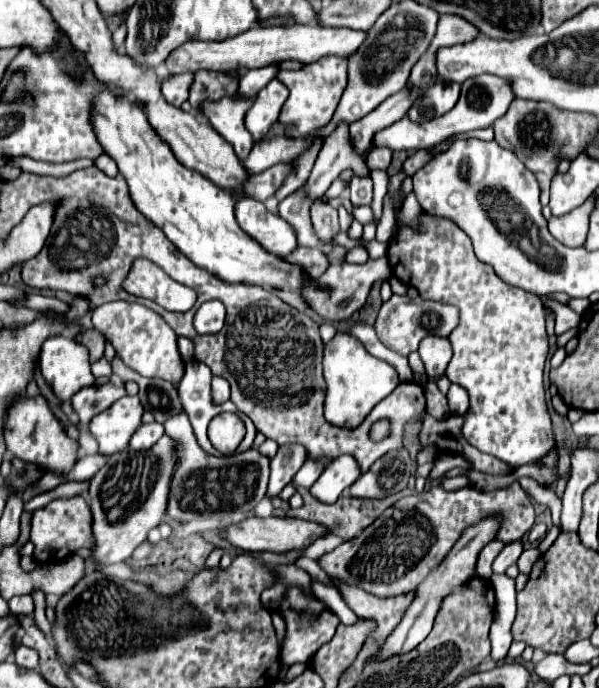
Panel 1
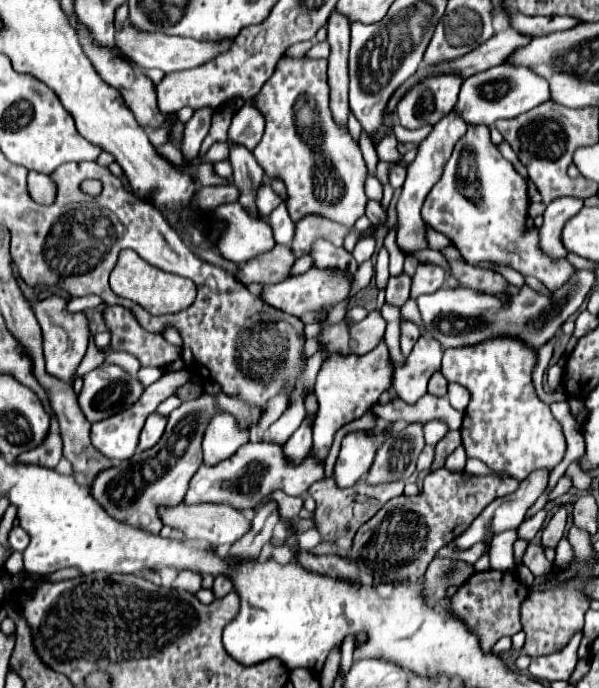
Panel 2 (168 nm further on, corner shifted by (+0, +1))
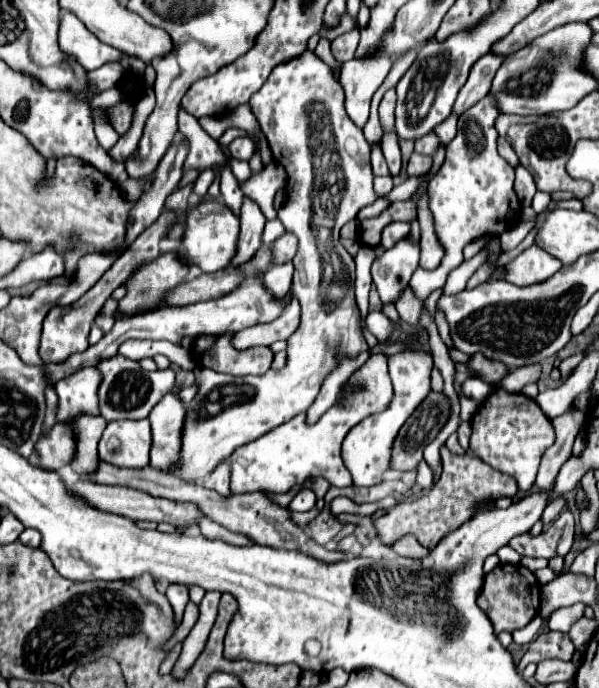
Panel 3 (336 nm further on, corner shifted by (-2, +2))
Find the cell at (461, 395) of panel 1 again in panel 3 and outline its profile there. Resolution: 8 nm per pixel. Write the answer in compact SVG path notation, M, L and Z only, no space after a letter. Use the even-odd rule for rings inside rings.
M466 379L464 383L462 383L462 389L464 389L464 393L468 395L468 397L472 397L472 399L476 399L476 401L484 401L488 395L490 395L490 391L492 391L492 387L486 383L486 381L480 381L480 379Z

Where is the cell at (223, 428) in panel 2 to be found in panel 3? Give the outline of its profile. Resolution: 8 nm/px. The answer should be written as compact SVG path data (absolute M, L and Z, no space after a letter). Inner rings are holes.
M228 463L218 465L216 471L204 481L204 487L220 493L222 497L230 497L232 493L230 493L230 467L228 467Z

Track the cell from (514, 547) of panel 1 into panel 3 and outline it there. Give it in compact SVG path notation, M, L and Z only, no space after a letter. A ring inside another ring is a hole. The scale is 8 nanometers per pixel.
M560 495L560 497L554 497L548 505L546 505L546 511L542 513L542 521L548 525L552 519L556 519L560 515L560 511L566 507L566 497Z

